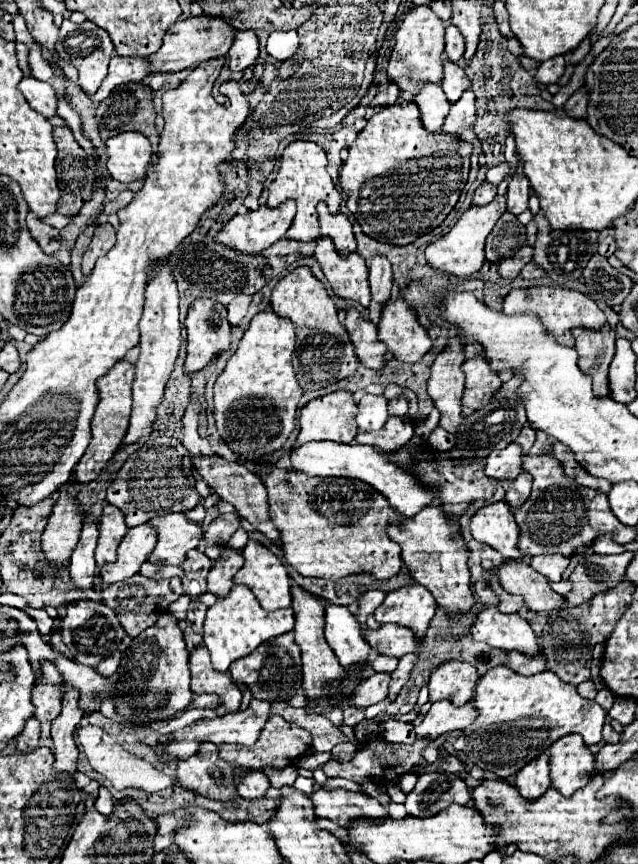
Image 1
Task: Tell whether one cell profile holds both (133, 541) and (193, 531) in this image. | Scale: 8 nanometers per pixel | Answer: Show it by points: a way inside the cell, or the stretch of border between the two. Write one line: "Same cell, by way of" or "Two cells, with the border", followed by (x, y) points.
Two cells, with the border (147, 561), (147, 555), (150, 555), (151, 551), (154, 551), (157, 542), (157, 534), (151, 526), (148, 526), (148, 523)

